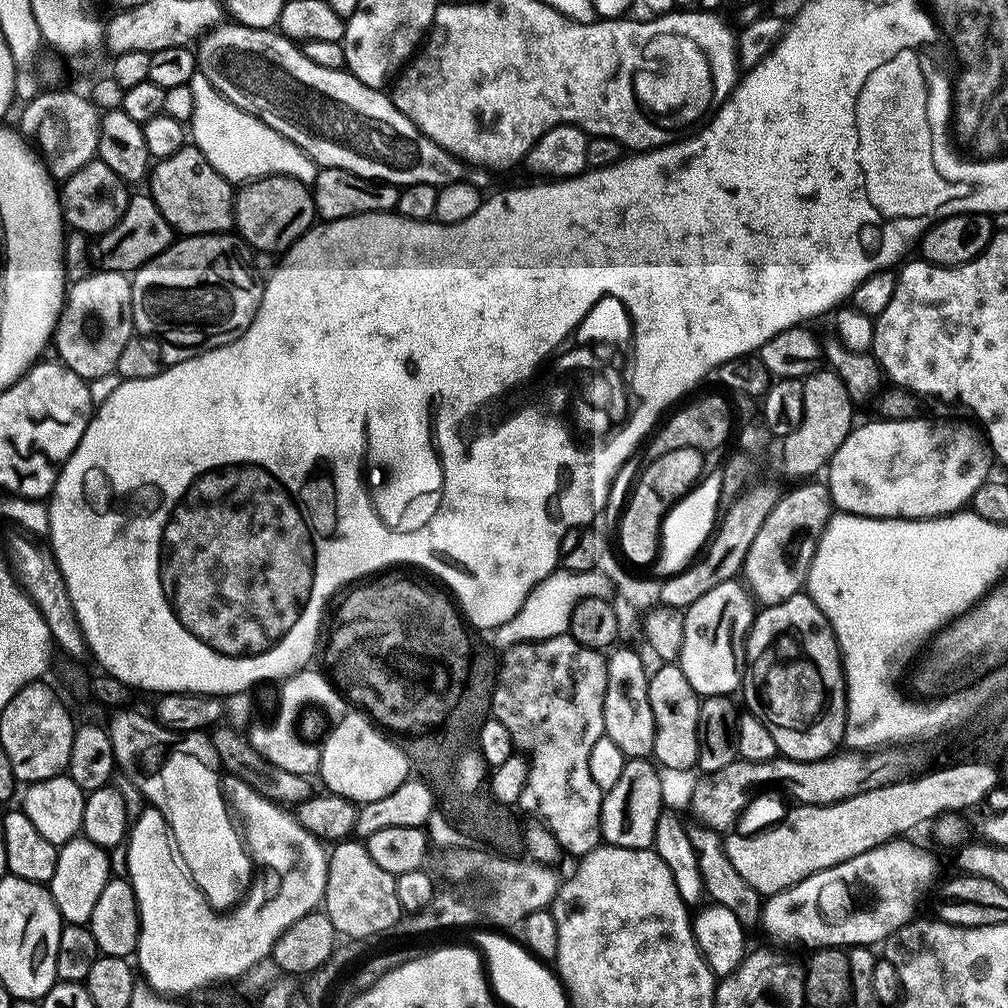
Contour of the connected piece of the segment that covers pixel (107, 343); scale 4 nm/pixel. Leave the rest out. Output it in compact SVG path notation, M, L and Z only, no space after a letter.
M89 271L87 276L80 280L73 280L67 285L63 307L55 318L54 348L59 363L64 364L74 374L81 376L83 380L93 381L102 378L102 374L110 374L116 371L118 358L122 355L122 349L126 342L134 334L132 323L132 281L123 272Z

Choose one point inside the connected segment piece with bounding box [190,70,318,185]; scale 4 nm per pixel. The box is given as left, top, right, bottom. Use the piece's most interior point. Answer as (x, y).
(241, 147)

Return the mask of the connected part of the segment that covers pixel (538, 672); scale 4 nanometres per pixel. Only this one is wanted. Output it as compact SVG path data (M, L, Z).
M569 634L555 636L549 640L534 640L527 644L516 644L503 653L504 658L499 661L499 672L496 674L496 686L493 690L491 715L510 730L513 745L524 748L532 748L530 751L530 769L528 771L528 784L522 790L518 801L518 808L524 812L529 812L532 818L543 823L544 827L550 830L550 834L556 839L557 844L565 853L569 852L573 858L584 856L587 852L593 852L595 848L601 847L602 835L600 831L600 811L604 801L604 793L599 786L594 783L594 778L590 778L590 749L594 747L594 742L602 738L604 734L604 690L606 688L605 657L597 649L587 648L580 645L574 637Z

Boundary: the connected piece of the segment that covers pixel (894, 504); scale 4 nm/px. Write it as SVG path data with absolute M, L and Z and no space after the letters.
M874 418L865 424L857 423L828 462L826 483L833 505L842 512L879 520L933 520L935 516L950 516L961 511L989 479L988 471L994 465L992 449L983 431L972 424L963 424L960 420L913 418Z

